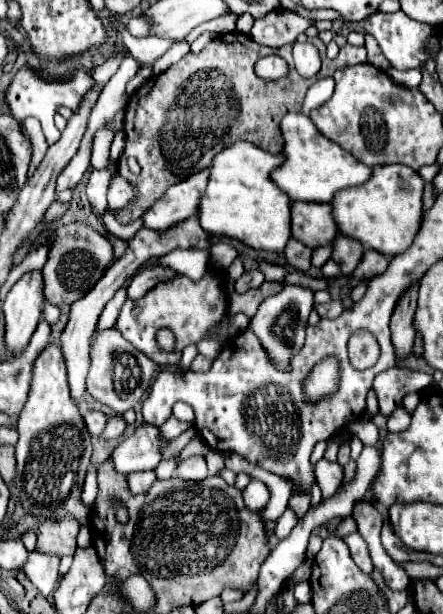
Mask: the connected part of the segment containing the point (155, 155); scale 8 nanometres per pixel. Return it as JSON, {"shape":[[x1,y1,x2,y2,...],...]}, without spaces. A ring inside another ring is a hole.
{"shape":[[232,31,232,41,230,35,226,39,218,37,198,55,188,53,164,73,150,77,130,95,124,111,126,147,118,159,118,167,126,167,126,159,134,157,138,163,148,163,140,165,148,169,140,169,140,173,118,169,120,177,126,179,128,175,126,181,136,189,136,197,114,213,116,221,122,225,136,221,144,209,164,195,168,185,210,167,212,157,236,141,250,141,264,151,280,153,284,141,278,123,286,113,298,113,302,109,304,95,314,79,304,79,294,69,292,45,280,49,262,47,238,31],[262,55,284,57,290,65,290,75,274,85,254,79,254,63]]}

